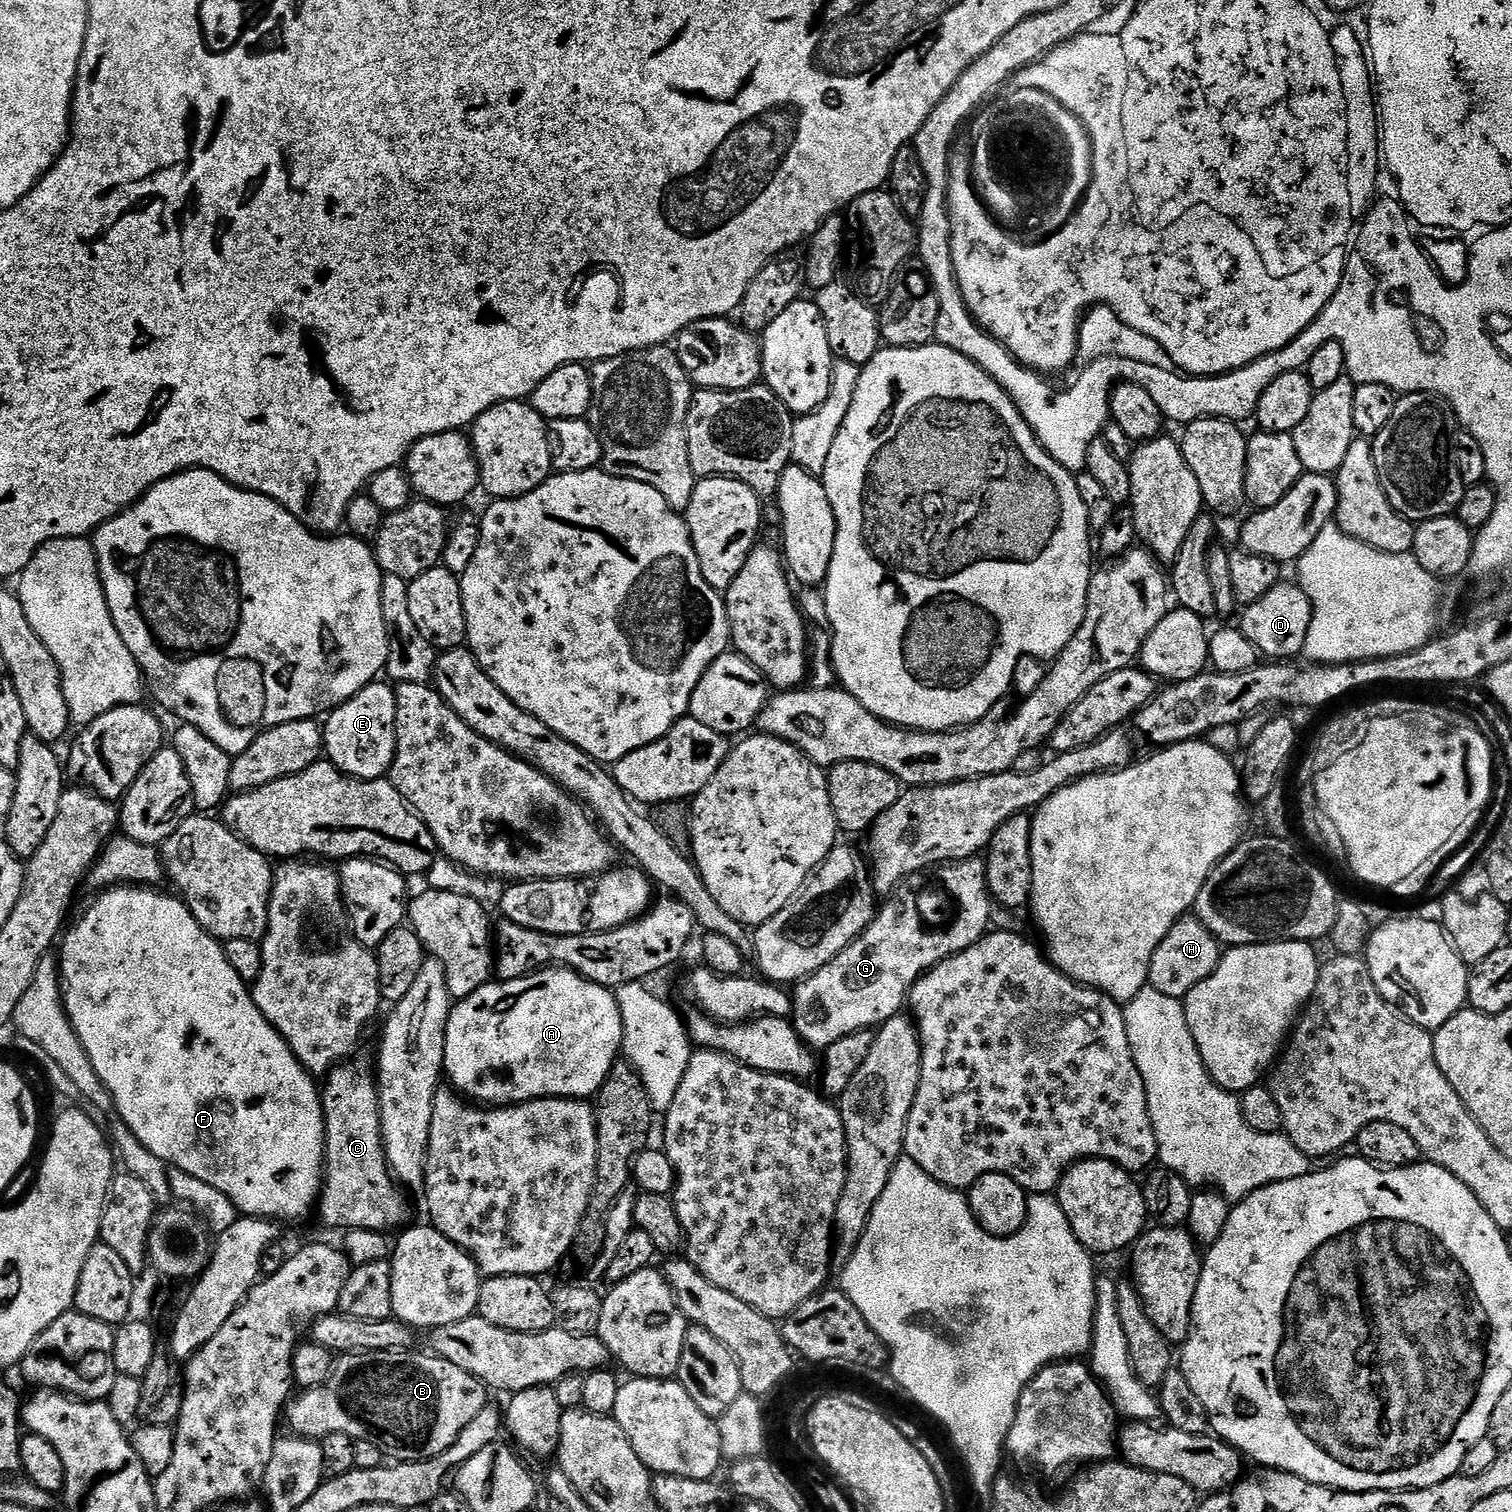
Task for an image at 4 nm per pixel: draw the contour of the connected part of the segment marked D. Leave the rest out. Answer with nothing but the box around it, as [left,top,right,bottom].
[1239,582,1312,662]

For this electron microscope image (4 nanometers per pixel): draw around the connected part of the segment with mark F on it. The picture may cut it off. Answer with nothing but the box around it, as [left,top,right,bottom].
[58,886,324,1222]

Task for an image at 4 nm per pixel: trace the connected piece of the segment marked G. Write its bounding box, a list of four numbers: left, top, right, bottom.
[790,858,994,1050]

